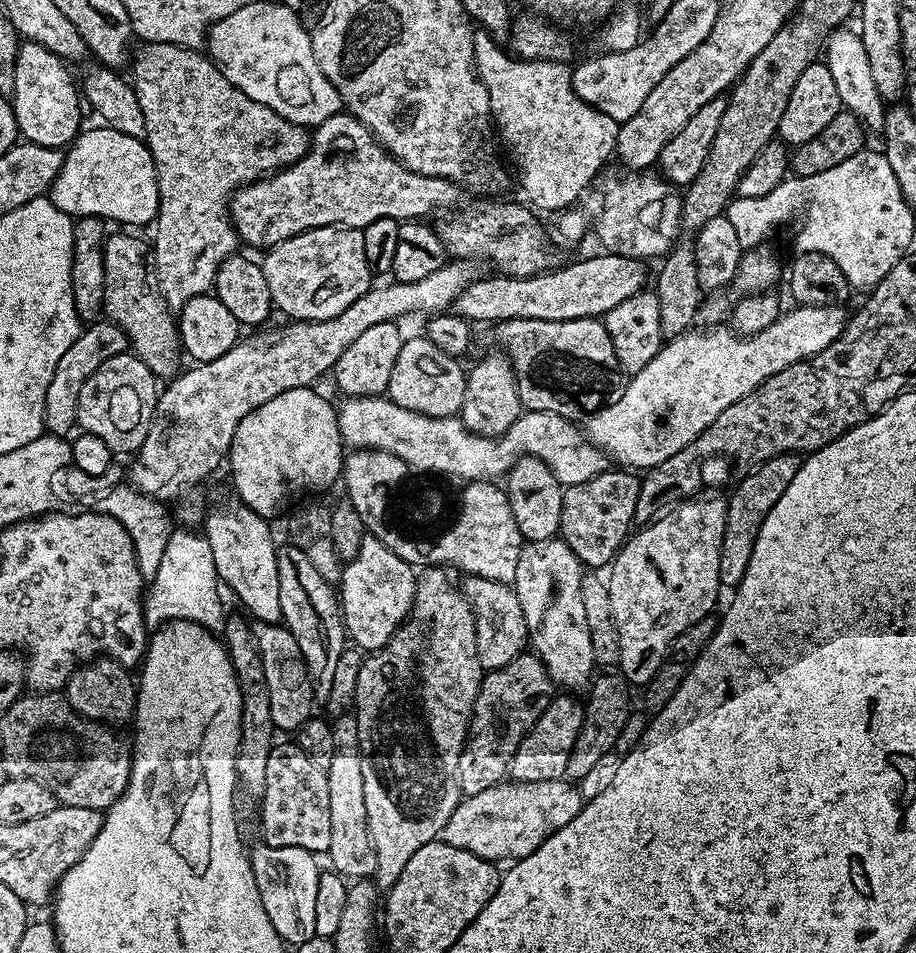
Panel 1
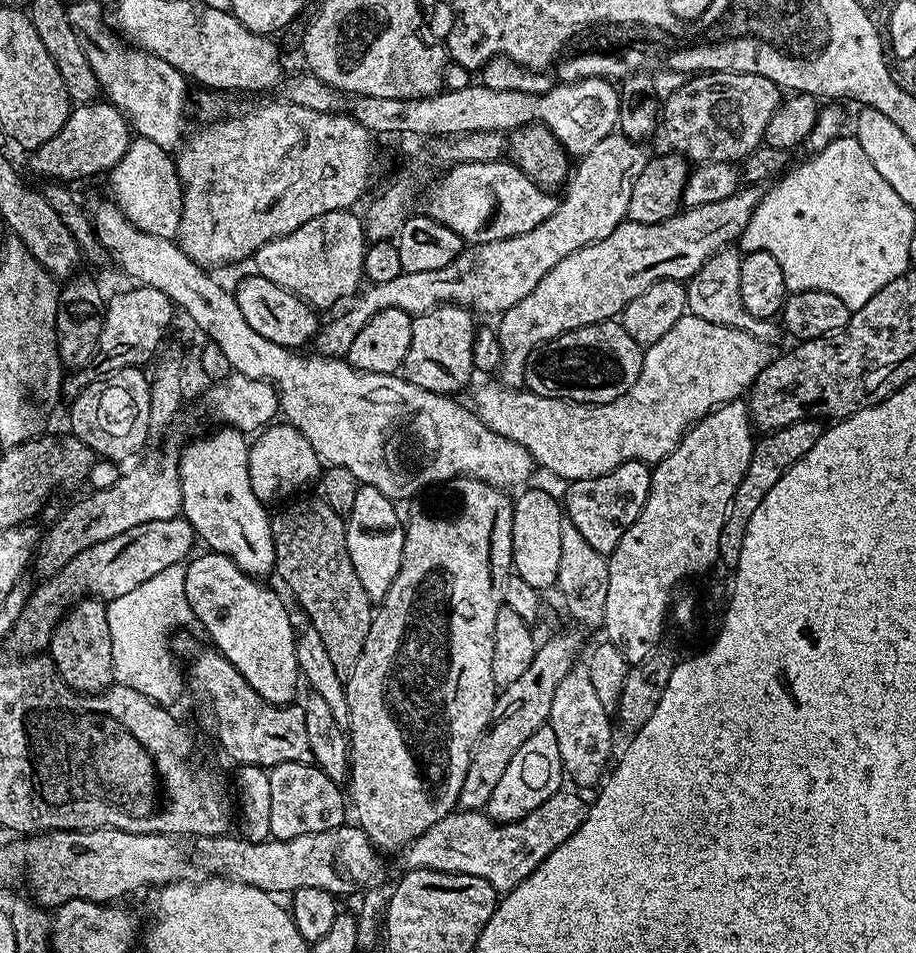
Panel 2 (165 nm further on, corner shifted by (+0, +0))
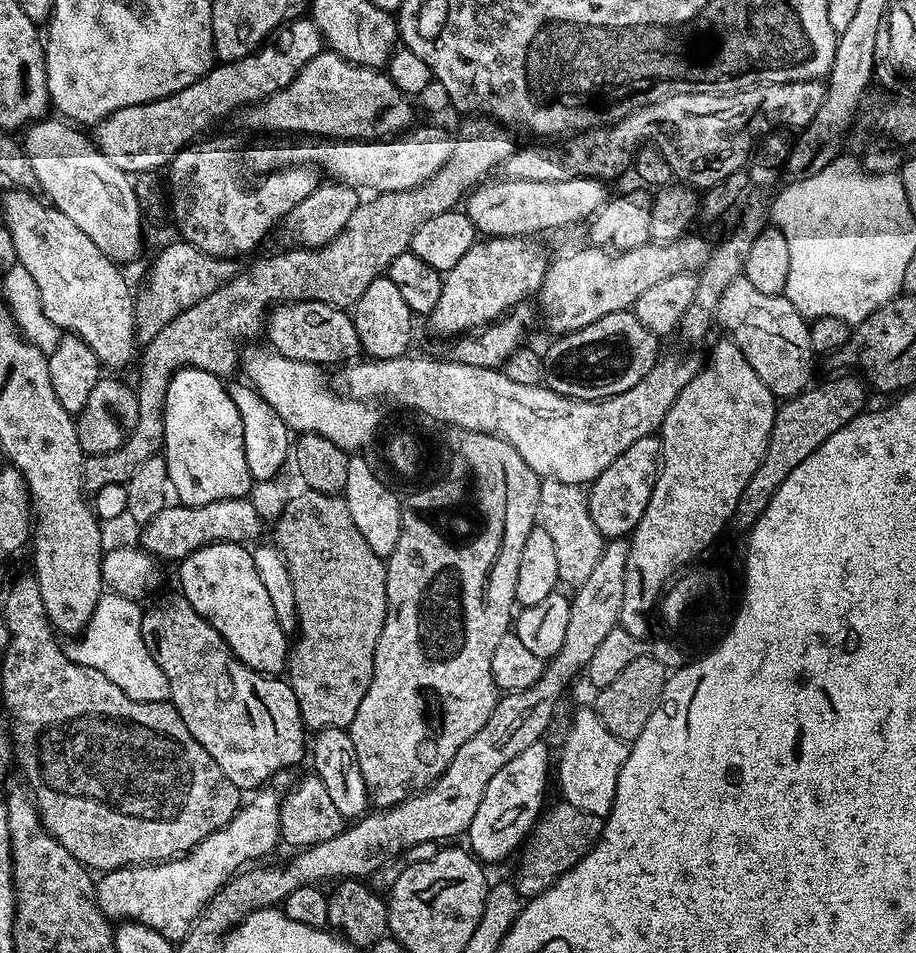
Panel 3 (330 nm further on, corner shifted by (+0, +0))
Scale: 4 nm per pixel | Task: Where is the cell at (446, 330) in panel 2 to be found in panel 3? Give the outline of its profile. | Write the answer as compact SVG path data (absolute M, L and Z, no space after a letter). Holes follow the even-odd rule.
M494 236L477 239L450 271L443 273L438 306L426 320L436 336L455 338L483 328L512 311L518 304L535 297L546 278L550 256L540 249L539 239L522 236Z

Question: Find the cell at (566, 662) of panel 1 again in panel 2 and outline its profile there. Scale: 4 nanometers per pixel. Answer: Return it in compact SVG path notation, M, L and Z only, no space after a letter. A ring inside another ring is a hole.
M573 666L566 678L558 682L558 690L554 690L548 724L554 730L554 738L558 738L558 754L562 754L567 779L573 780L577 789L599 785L605 775L604 763L612 752L612 724L608 716L609 709L604 708L598 694L594 694L594 682L590 682L587 667Z

